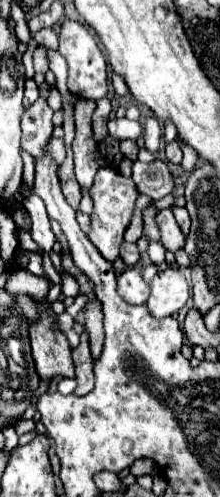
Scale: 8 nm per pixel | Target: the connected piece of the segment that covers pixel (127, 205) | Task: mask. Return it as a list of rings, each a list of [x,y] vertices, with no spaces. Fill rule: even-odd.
[[[99,169],[91,187],[91,199],[93,199],[93,213],[91,213],[91,231],[87,237],[103,255],[103,259],[115,263],[115,259],[119,257],[119,247],[123,243],[123,233],[129,227],[131,215],[135,211],[137,201],[135,183],[131,177],[123,177],[115,169]]]

